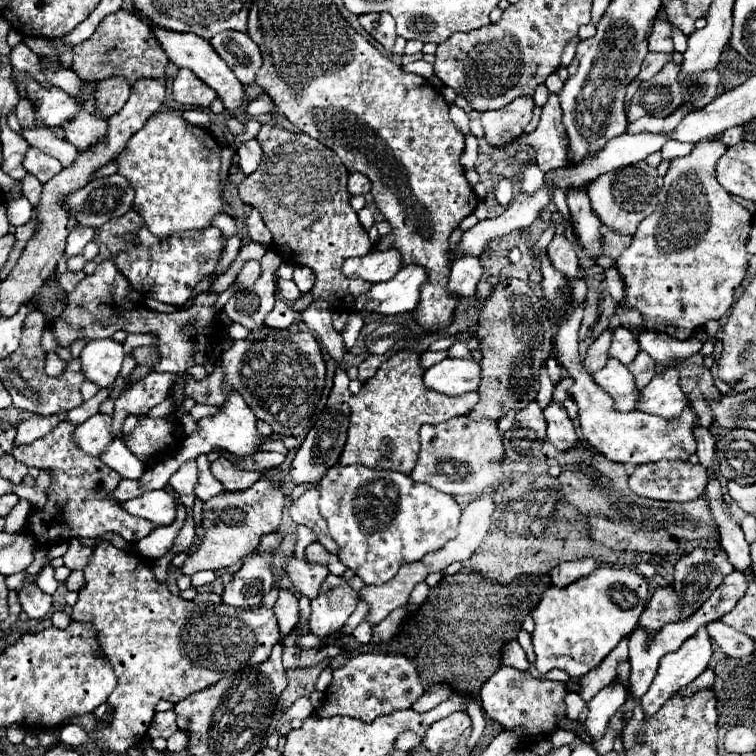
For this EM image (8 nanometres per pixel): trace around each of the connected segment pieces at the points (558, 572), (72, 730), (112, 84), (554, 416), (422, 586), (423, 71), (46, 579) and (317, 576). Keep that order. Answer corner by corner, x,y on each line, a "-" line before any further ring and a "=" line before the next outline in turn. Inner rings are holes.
584,557
584,559
578,559
578,561
560,563
560,565
556,565
556,567
550,571
552,585
556,585
556,587
566,587
566,585
574,583
574,581
580,579
580,577
590,575
596,567
598,567
598,561
592,559
592,557
=
64,725
62,727
62,743
64,745
74,745
74,747
82,747
88,741
88,733
78,727
78,725
=
108,77
98,83
96,91
96,111
102,117
110,117
124,107
130,97
130,83
124,77
=
552,401
548,407
544,407
544,417
548,421
548,441
556,449
564,451
578,443
578,437
574,433
574,423
568,417
564,405
=
422,581
422,583
418,583
418,585
414,587
412,595
410,595
410,603
422,605
422,603
428,599
428,591
430,591
430,587
428,587
424,581
=
414,61
414,63
408,63
408,65
404,65
404,71
408,71
408,73
416,73
416,75
420,75
420,77
426,77
426,79
430,79
432,77
432,65
430,63
426,63
426,61
=
50,560
39,573
36,584
42,591
53,595
58,588
58,582
54,577
54,568
50,564
=
286,555
284,571
296,587
296,591
306,595
308,599
314,599
318,595
318,587
328,575
328,569
324,565
308,563
306,559
298,559
296,555

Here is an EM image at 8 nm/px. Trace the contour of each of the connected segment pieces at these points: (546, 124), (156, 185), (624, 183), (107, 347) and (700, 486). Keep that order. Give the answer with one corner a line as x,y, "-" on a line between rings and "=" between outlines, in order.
556,93
548,95
546,105
542,107
540,125
536,131
514,139
524,143
536,155
536,165
546,173
548,169
566,167
568,163
568,137
562,125
562,107
=
160,111
146,121
144,129
130,137
124,151
116,159
112,159
112,163
118,165
116,173
124,175
136,193
132,209
144,219
152,235
166,239
176,233
186,233
192,229
200,231
204,227
210,227
212,219
224,211
224,197
220,189
220,151
220,145
214,137
208,135
206,129
188,123
184,117
176,113
=
620,167
616,171
600,175
588,187
588,197
592,201
592,209
602,219
602,223
612,231
630,235
630,237
636,233
638,223
654,211
654,207
658,203
656,195
658,195
656,179
640,167
=
94,339
88,341
80,353
82,373
86,379
94,381
100,389
112,385
116,379
122,361
124,361
124,347
114,339
=
664,459
664,461
656,461
656,463
638,465
632,471
628,483
630,483
630,489
640,497
648,497
648,499
656,499
656,501
694,501
704,493
706,479
708,479
708,473
700,463
692,465
692,463
684,463
684,461
666,461

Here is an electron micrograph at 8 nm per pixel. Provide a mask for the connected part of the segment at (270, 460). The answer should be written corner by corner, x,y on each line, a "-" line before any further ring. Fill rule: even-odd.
258,451
252,459
254,459
254,471
264,473
268,469
276,469
278,465
282,465
286,457
280,455
280,453
262,453
262,451

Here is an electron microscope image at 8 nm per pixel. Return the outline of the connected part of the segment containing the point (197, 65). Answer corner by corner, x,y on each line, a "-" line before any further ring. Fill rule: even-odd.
152,27
152,33
160,41
160,45
166,51
170,63
174,63
178,69
190,69
190,71
194,71
206,85
210,85
218,93
218,97
224,101
224,107
228,111
232,111
234,115
242,113
242,105
244,105
244,99
246,99
242,83
226,67
226,63
216,55
216,51
212,49
210,41
206,41
206,39
194,35
194,33
178,33
178,31
162,29
162,27

